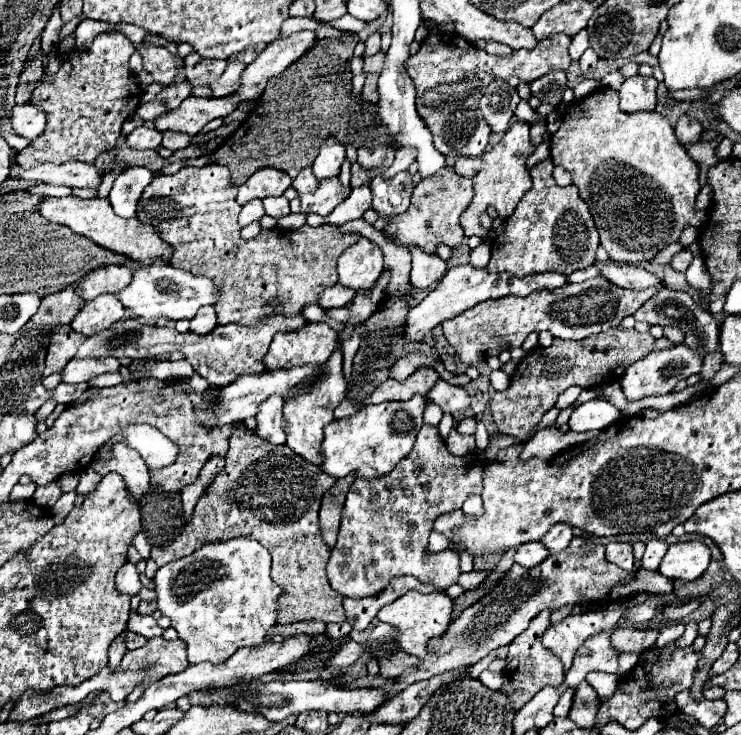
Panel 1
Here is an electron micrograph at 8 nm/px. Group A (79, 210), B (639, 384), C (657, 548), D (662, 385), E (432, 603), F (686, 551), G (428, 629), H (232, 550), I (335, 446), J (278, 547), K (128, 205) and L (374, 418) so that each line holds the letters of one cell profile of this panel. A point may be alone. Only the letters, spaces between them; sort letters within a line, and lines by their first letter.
A
B D
C
E G
F
H
I L
J
K

